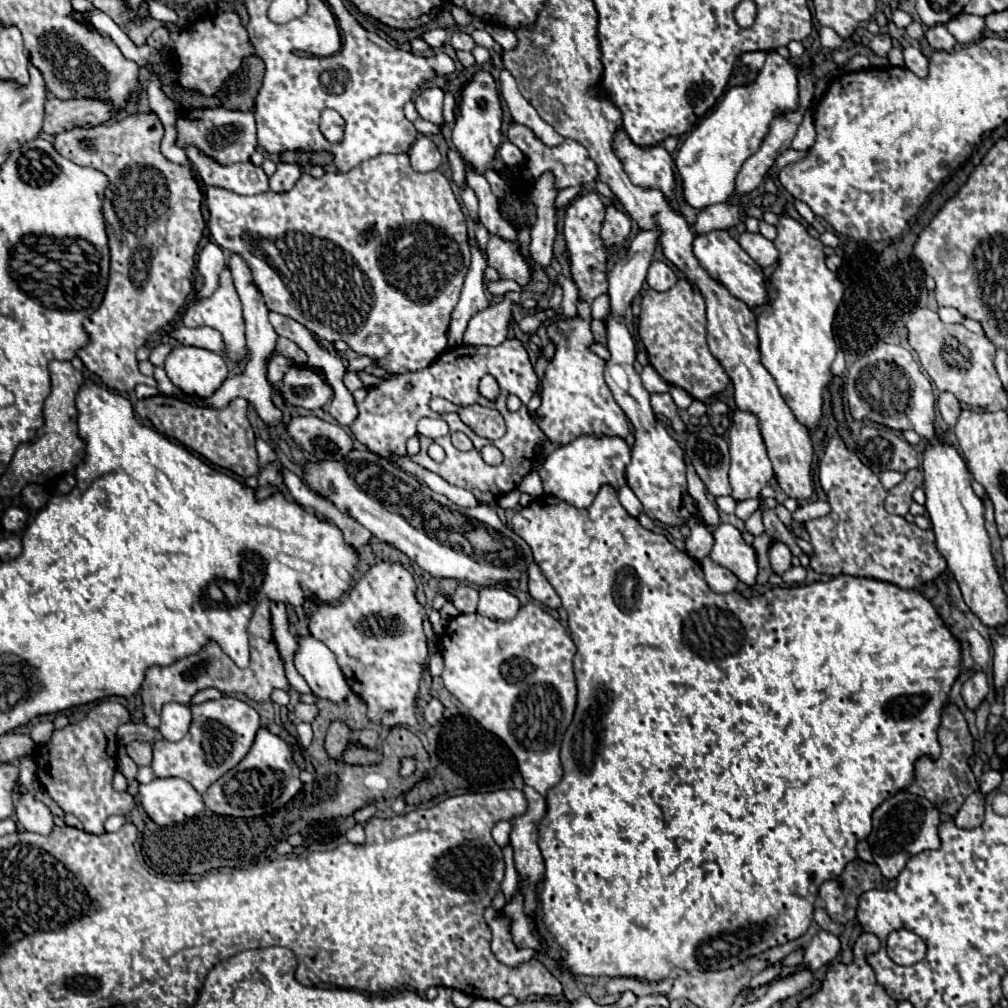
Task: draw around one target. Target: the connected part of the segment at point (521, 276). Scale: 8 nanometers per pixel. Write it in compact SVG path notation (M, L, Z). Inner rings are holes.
M489 234L485 246L487 264L499 272L501 280L515 280L519 286L531 284L531 266L519 252L519 240L503 240L497 234Z

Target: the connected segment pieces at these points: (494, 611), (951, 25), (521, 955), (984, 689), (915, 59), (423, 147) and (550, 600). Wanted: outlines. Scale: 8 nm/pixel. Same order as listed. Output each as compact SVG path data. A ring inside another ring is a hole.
M483 586L479 590L477 612L491 620L511 620L519 608L519 598L503 586Z
M961 12L961 14L953 16L947 22L947 28L949 28L949 32L955 36L955 40L959 44L969 44L969 42L981 38L981 34L985 30L985 22L983 22L981 16L973 16L973 14Z
M486 908L484 910L484 918L493 932L493 940L491 940L491 952L495 954L495 958L509 966L509 968L515 968L519 964L525 964L527 960L531 960L535 956L535 950L517 950L513 940L511 940L511 934L509 934L509 922L507 918L499 918L495 914L497 910L493 908Z
M977 670L977 672L973 672L973 676L963 684L963 692L961 692L961 694L963 694L963 700L965 700L967 708L975 710L975 708L983 702L983 698L987 696L987 692L989 692L987 676L985 676L985 672Z
M909 46L909 48L903 48L903 56L905 56L905 68L915 72L919 78L927 76L927 56L923 56L921 50Z
M423 134L411 146L409 158L411 158L411 166L417 172L431 172L431 170L437 170L441 164L441 154L439 154L435 142Z
M533 562L533 564L529 564L527 570L529 570L529 594L531 594L535 600L547 604L549 608L559 608L559 606L561 606L561 598L559 598L559 594L553 590L553 586L549 584L549 580L543 576L541 568Z

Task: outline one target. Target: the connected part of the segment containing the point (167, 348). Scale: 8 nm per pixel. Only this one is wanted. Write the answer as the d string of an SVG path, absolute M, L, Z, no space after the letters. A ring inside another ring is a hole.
M159 344L157 348L153 348L149 360L151 360L155 366L163 366L163 362L165 362L165 358L167 358L167 354L169 354L171 350L173 350L171 344Z

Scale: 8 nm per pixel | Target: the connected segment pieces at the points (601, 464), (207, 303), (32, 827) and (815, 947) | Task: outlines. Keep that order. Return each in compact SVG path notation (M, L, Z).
M579 436L577 440L553 450L539 466L545 494L551 494L575 508L587 508L595 500L601 486L609 484L615 490L627 486L625 468L631 460L631 446L619 436Z
M227 268L221 274L221 286L215 290L215 294L211 298L199 300L187 308L187 312L183 316L183 324L185 326L211 326L211 328L219 330L225 340L227 356L231 356L235 362L245 356L245 326L243 326L243 316L241 316L241 302L235 292L235 286L233 286L231 272Z
M27 792L27 794L23 794L19 798L19 804L17 804L15 812L17 812L17 820L29 832L37 832L37 834L49 836L49 832L53 832L53 828L55 828L51 810L43 802L37 802L33 798L33 792Z
M819 932L811 944L805 948L803 954L803 962L799 966L807 968L807 970L819 970L825 964L831 964L841 952L841 944L839 938L831 932Z

